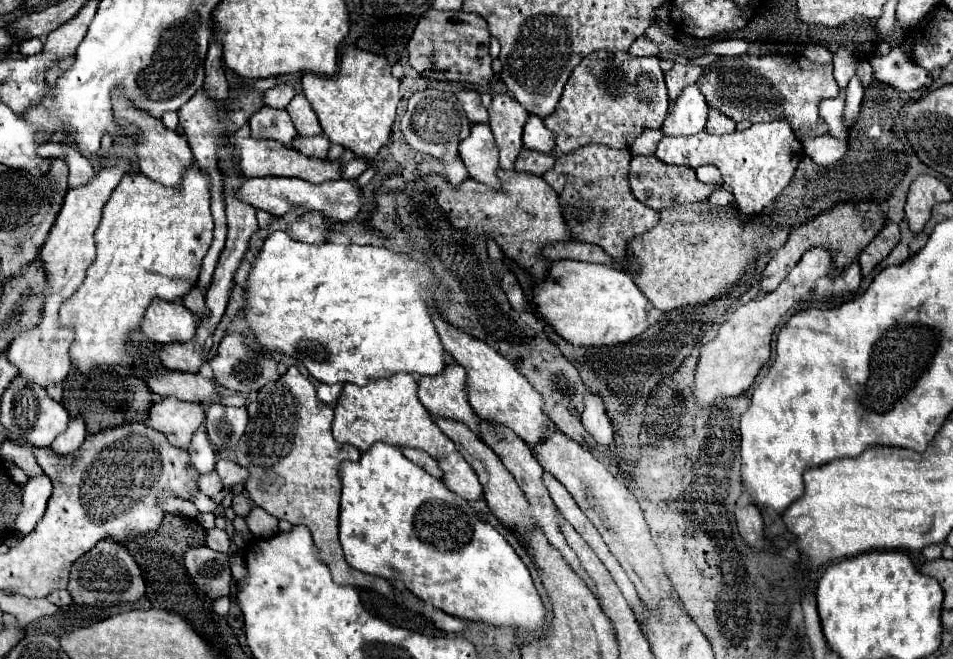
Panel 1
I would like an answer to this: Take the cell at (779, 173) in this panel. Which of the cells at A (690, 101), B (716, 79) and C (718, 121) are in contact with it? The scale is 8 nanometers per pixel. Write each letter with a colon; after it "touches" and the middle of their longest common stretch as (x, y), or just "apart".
A: touches (683, 135)
B: touches (777, 120)
C: touches (718, 134)

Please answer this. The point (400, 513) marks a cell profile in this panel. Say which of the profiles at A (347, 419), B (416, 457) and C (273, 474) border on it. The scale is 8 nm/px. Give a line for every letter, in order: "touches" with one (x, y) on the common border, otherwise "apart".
A: touches (453, 491)
B: touches (418, 466)
C: touches (338, 532)

